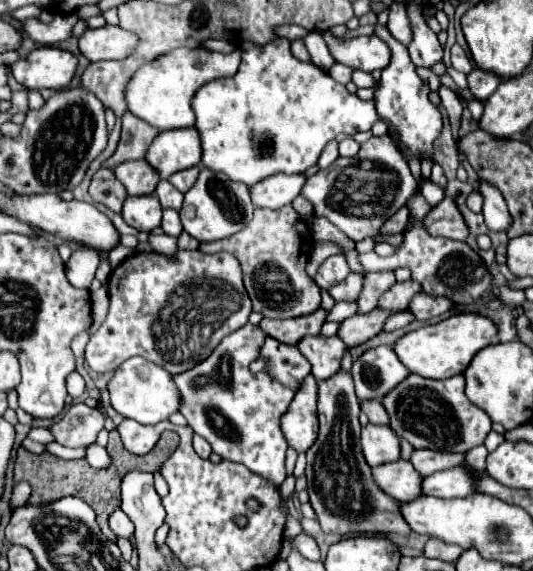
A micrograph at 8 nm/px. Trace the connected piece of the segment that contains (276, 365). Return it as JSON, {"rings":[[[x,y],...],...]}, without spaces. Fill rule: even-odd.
{"rings":[[[268,337],[262,347],[264,349],[260,351],[260,359],[252,363],[250,369],[262,371],[264,367],[270,367],[270,373],[280,383],[284,381],[284,385],[292,389],[300,389],[300,383],[310,373],[310,365],[306,357],[302,357],[302,353],[296,347],[284,345],[272,337]]]}

